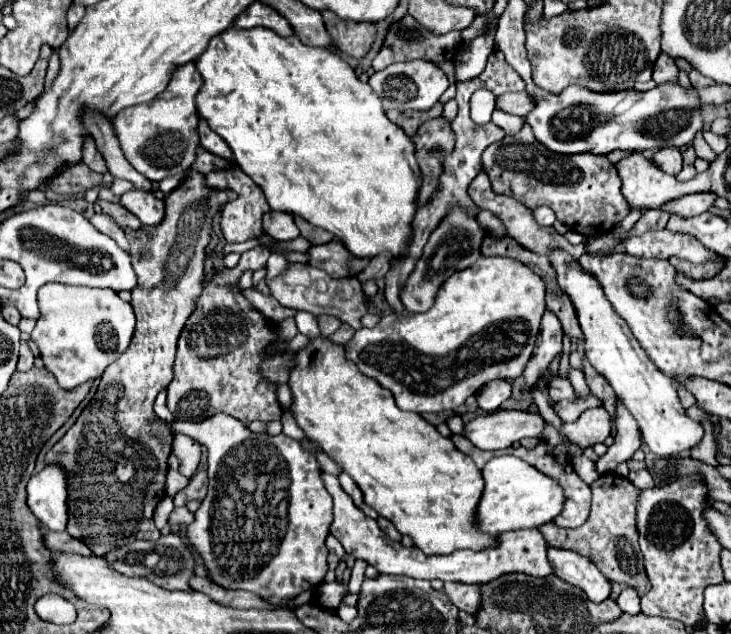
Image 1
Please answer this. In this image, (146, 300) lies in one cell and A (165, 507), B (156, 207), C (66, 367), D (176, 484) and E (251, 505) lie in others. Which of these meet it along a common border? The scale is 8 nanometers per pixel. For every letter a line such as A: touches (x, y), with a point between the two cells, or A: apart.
A: touches (153, 514)
B: touches (162, 217)
C: touches (129, 342)
D: touches (164, 482)
E: touches (168, 428)

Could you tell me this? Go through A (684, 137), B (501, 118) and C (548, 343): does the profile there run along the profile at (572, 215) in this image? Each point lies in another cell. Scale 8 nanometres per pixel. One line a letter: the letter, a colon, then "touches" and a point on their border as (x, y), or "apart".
A: touches (558, 151)
B: touches (518, 129)
C: apart

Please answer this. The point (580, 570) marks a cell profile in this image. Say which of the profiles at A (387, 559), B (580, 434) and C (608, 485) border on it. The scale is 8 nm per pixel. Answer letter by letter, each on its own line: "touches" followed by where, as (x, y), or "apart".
A: touches (548, 561)
B: apart
C: touches (570, 549)

